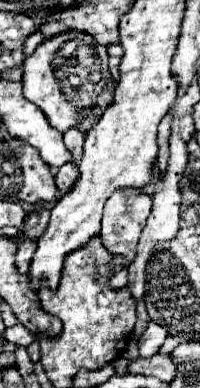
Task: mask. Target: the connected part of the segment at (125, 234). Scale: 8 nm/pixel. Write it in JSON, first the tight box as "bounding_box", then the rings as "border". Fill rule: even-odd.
{"bounding_box":[101,187,151,265],"border":[[[121,187],[121,189],[113,191],[113,195],[105,203],[101,239],[113,255],[123,255],[125,257],[125,265],[129,265],[135,259],[139,235],[145,227],[149,211],[151,211],[151,197],[147,193],[143,193],[141,189],[135,189],[135,187]]]}

